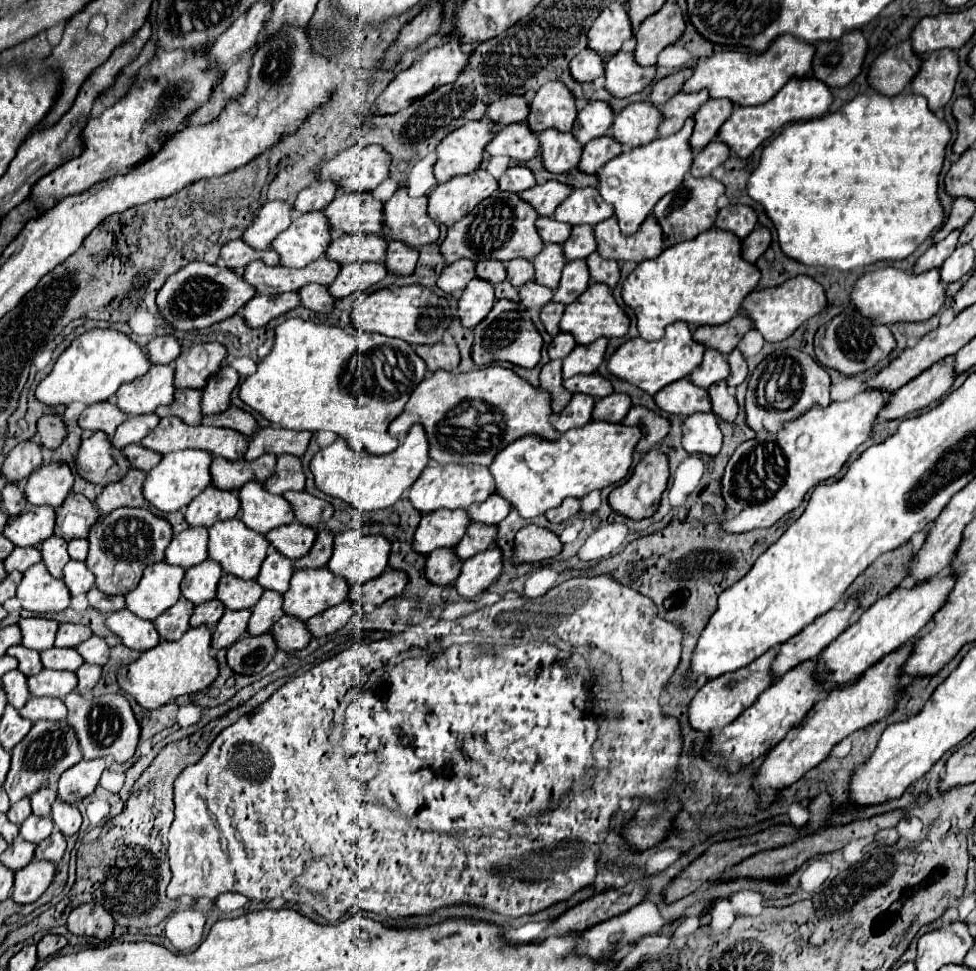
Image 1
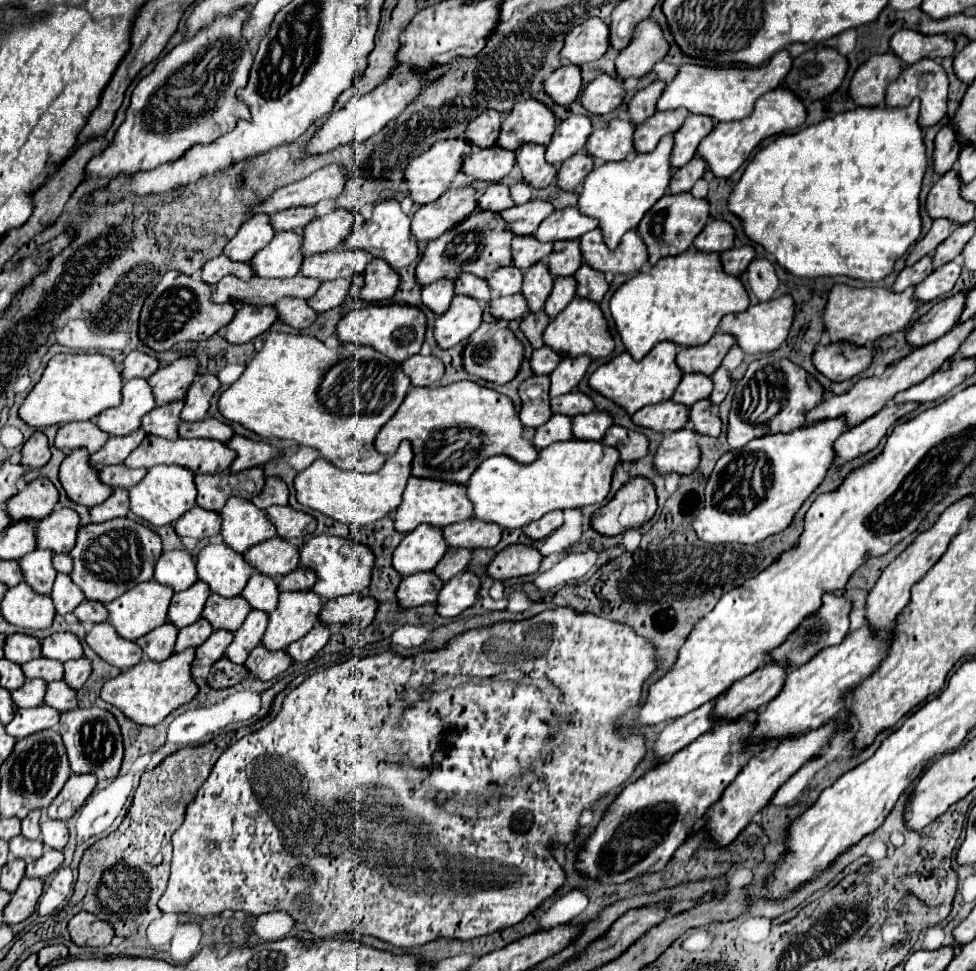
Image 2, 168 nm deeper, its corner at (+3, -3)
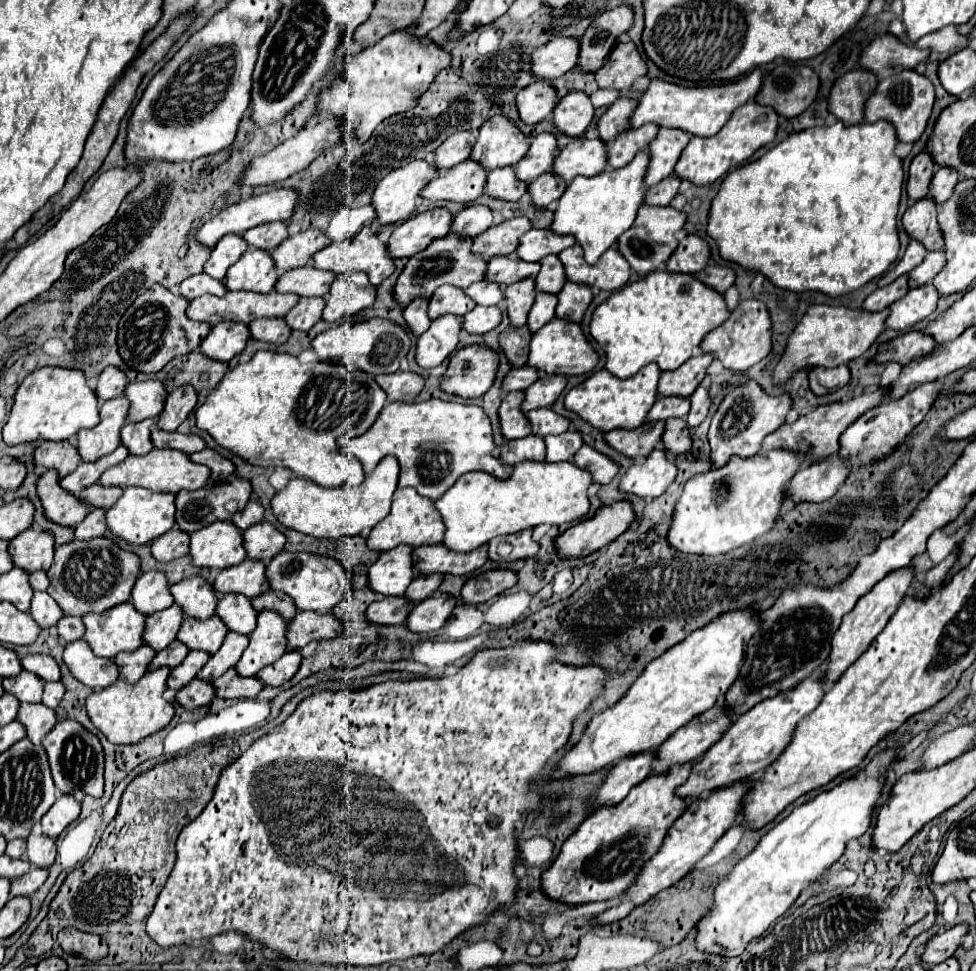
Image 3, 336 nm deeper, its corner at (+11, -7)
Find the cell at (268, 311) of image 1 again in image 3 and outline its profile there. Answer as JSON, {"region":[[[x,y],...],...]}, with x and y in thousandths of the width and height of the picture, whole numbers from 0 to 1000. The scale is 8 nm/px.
{"region":[[[223,332],[207,350],[203,360],[207,367],[215,371],[236,373],[242,365],[250,360],[254,348],[256,348],[256,342],[252,342],[252,334]]]}

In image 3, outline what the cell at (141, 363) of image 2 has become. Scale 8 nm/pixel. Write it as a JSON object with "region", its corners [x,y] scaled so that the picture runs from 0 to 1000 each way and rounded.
{"region":[[[109,379],[105,385],[102,385],[102,391],[100,391],[100,398],[98,398],[98,408],[100,412],[109,414],[109,412],[115,412],[119,408],[125,408],[127,400],[129,400],[129,387],[127,383],[123,383],[121,379]]]}

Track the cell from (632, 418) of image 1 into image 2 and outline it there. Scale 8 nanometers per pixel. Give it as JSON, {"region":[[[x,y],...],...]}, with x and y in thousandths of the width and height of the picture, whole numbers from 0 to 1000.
{"region":[[[635,437],[625,439],[625,443],[619,449],[621,457],[629,457],[635,463],[635,474],[656,474],[664,468],[664,451],[658,443],[645,443]]]}

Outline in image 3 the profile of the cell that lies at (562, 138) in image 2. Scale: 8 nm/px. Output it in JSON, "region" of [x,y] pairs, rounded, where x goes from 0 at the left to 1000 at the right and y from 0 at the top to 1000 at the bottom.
{"region":[[[551,138],[543,144],[543,152],[539,157],[539,161],[527,171],[529,183],[535,187],[543,187],[547,183],[551,183],[557,177],[564,177],[564,169],[568,165],[568,161],[572,159],[570,152],[570,142],[568,138]]]}

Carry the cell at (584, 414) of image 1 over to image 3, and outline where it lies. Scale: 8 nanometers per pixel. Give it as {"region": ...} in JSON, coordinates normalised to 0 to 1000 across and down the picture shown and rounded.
{"region":[[[539,449],[518,455],[512,461],[512,476],[516,480],[527,480],[531,476],[555,476],[557,474],[557,453],[551,449]]]}

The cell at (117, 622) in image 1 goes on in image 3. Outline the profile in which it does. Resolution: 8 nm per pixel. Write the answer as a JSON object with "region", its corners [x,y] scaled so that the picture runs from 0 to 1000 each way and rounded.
{"region":[[[86,659],[76,663],[68,663],[64,674],[66,684],[74,692],[74,696],[96,713],[117,704],[121,700],[121,688],[117,688],[115,680],[98,678],[92,667],[88,667]]]}

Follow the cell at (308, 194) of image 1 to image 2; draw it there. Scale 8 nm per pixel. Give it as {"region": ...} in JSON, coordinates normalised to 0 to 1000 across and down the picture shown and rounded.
{"region":[[[303,212],[303,214],[293,214],[287,216],[279,222],[281,237],[309,237],[318,227],[324,225],[324,214],[322,212]]]}

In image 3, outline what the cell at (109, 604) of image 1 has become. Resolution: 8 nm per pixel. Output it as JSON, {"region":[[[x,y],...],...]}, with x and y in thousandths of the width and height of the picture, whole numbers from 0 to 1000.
{"region":[[[66,634],[66,636],[59,639],[57,649],[59,649],[59,655],[61,655],[66,661],[82,659],[82,657],[84,657],[84,636]]]}

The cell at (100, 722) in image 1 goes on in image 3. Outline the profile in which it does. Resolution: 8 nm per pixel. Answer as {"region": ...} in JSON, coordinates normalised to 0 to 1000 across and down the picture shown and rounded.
{"region":[[[66,742],[49,754],[43,768],[49,777],[55,809],[61,818],[76,818],[78,814],[84,814],[94,822],[102,822],[107,818],[107,774],[102,762],[94,754],[86,752],[76,742]]]}

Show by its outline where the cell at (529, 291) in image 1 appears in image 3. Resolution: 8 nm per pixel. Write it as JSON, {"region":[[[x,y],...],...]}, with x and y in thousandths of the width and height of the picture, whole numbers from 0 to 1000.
{"region":[[[488,315],[473,327],[473,340],[480,344],[498,344],[512,334],[514,321],[510,315]]]}

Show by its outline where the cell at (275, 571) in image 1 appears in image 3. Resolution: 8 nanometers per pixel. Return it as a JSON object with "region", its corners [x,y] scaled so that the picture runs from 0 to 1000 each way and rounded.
{"region":[[[227,614],[221,622],[219,632],[232,643],[234,649],[244,653],[256,653],[262,643],[262,630],[256,626],[256,618],[252,614]]]}

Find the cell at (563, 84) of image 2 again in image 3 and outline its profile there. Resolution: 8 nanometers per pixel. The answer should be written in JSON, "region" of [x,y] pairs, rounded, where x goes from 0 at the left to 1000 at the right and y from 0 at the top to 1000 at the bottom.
{"region":[[[549,82],[541,91],[535,91],[529,99],[531,117],[537,128],[551,128],[555,124],[564,124],[570,105],[570,93],[559,82]]]}

